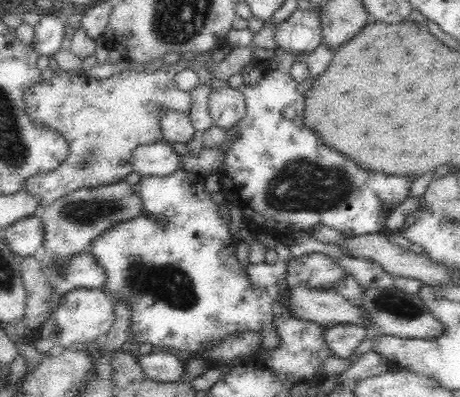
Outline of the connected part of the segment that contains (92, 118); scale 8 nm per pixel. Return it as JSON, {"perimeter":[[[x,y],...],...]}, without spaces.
{"perimeter":[[[179,60],[175,65],[164,64],[153,73],[129,70],[111,75],[107,79],[95,79],[86,74],[72,77],[58,69],[51,79],[29,87],[23,95],[25,112],[37,128],[49,128],[61,134],[68,143],[67,159],[49,170],[25,179],[21,190],[37,198],[36,215],[60,197],[79,188],[96,188],[119,182],[131,168],[131,151],[137,146],[163,140],[159,128],[159,109],[174,109],[189,113],[192,99],[190,92],[177,88],[175,76],[191,69],[199,76],[199,83],[210,85],[213,65],[200,65]]]}

